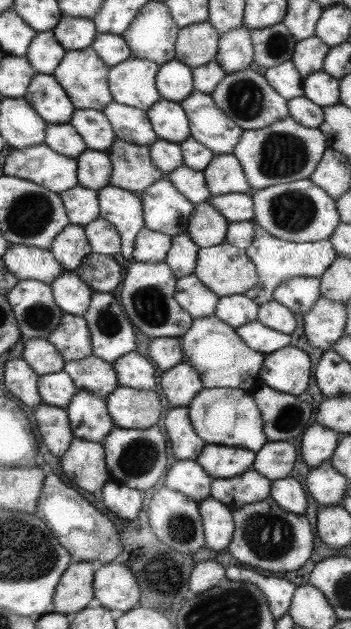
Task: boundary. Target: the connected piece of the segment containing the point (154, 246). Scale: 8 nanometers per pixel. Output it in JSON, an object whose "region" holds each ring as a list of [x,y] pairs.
{"region":[[[143,227],[133,241],[131,260],[138,263],[164,262],[170,250],[171,237]]]}

